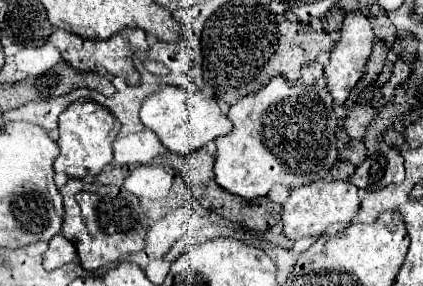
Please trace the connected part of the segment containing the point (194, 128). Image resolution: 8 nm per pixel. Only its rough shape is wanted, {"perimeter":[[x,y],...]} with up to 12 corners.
{"perimeter":[[164,86],[142,124],[164,148],[192,154],[232,130],[214,98]]}

